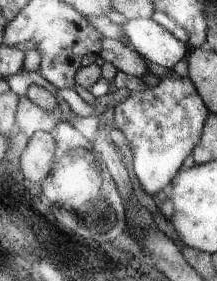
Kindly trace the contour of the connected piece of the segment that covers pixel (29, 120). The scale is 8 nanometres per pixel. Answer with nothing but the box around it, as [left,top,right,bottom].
[17,96,63,136]

